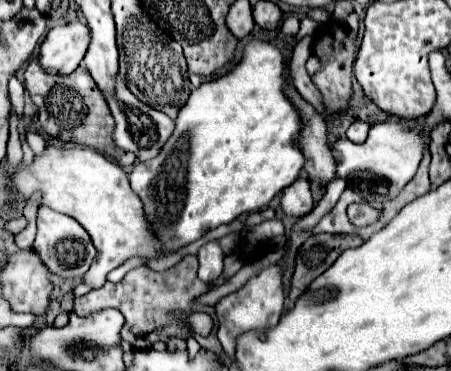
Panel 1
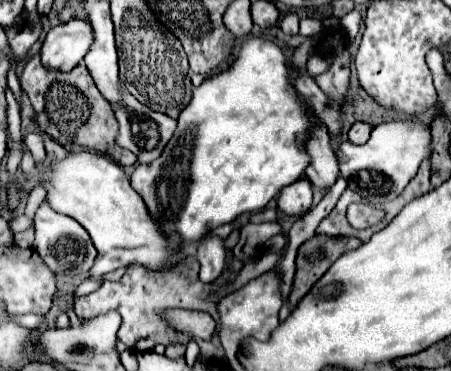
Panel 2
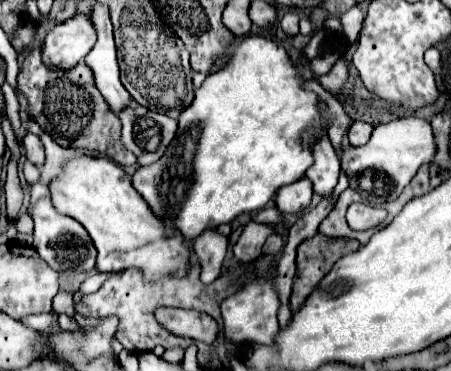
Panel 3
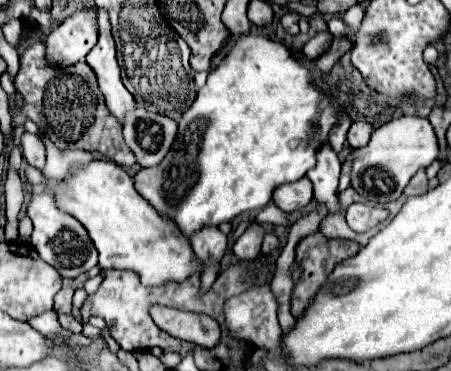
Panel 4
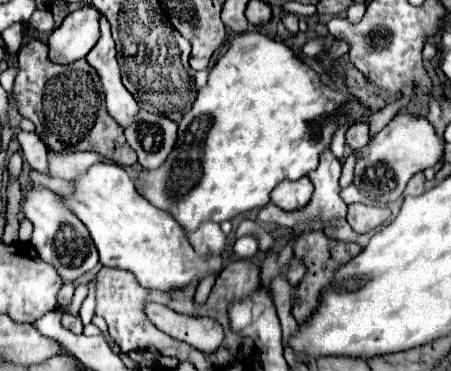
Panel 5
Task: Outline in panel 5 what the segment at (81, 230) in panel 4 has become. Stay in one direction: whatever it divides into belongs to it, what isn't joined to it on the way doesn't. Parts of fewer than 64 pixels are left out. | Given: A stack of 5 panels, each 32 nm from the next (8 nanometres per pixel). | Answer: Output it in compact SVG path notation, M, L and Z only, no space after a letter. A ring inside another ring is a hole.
M30 184L30 190L28 190L22 206L24 206L26 218L34 224L30 244L36 248L36 252L40 254L40 258L44 262L52 264L58 270L58 274L64 282L74 282L84 272L92 270L90 234L84 228L84 224L78 222L76 216L68 208L64 208L64 204L60 204L60 202L62 202L60 196L48 188L44 188L42 184Z

